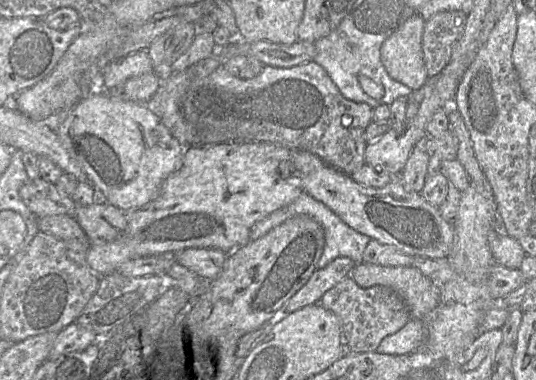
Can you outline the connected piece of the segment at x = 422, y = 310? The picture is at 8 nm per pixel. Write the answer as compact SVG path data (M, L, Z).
M361 262L353 267L350 276L363 288L382 285L394 290L403 299L410 316L414 319L422 320L440 302L440 285L426 277L414 266L382 266Z

